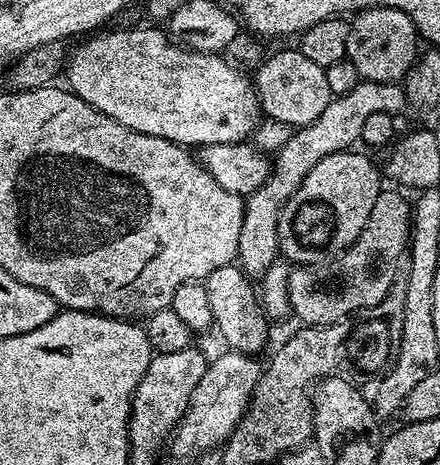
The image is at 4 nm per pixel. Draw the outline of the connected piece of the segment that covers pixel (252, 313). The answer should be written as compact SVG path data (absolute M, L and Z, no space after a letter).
M231 263L215 270L203 283L211 298L211 314L215 332L218 332L229 343L226 345L232 351L242 352L248 356L261 354L265 343L269 340L271 320L262 307L254 281L246 276L236 263Z

